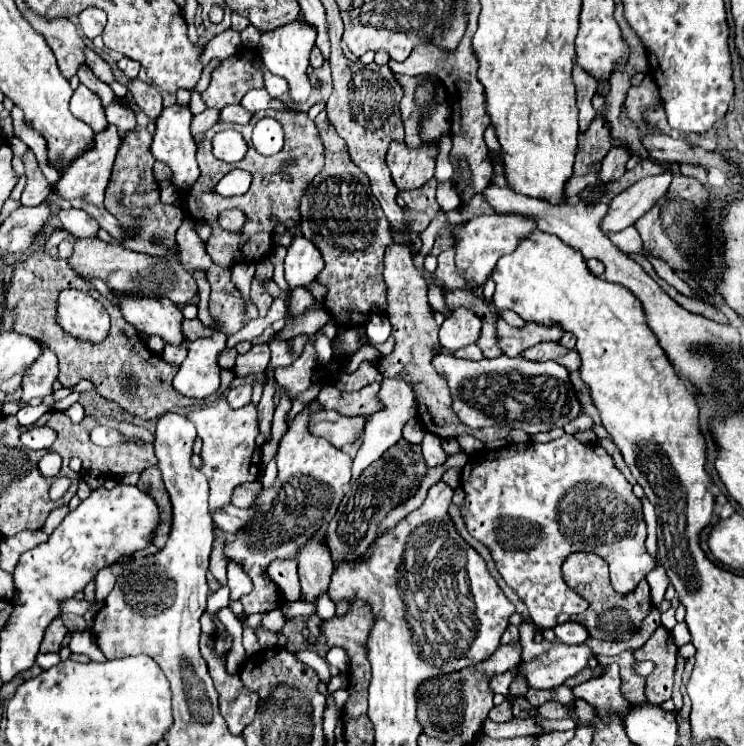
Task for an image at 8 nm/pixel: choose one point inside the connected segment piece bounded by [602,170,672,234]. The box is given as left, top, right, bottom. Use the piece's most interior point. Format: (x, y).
(626, 208)

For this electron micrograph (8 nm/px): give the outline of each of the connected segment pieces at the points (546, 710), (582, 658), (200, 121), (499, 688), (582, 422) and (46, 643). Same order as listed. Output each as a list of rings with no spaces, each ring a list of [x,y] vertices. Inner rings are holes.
[[[549,701],[537,709],[538,715],[545,719],[565,719],[569,718],[569,705],[555,701]]]
[[[554,642],[550,652],[540,656],[534,662],[522,662],[520,674],[528,678],[530,688],[550,690],[556,686],[562,686],[566,678],[572,678],[580,674],[590,658],[594,658],[594,652],[586,646],[568,646],[562,642]]]
[[[206,108],[202,114],[196,114],[192,120],[192,134],[196,136],[196,134],[202,134],[208,128],[212,128],[218,122],[218,114],[220,114],[220,110],[216,110],[216,108]]]
[[[510,670],[504,672],[504,674],[500,674],[500,676],[494,676],[494,678],[492,678],[492,690],[506,696],[506,694],[508,694],[508,686],[510,686],[512,680],[514,680],[514,678],[512,678],[512,672],[510,672]]]
[[[580,416],[566,426],[566,434],[574,435],[578,430],[592,430],[592,428],[594,428],[594,420],[590,416]]]
[[[56,618],[56,620],[46,628],[46,634],[44,634],[40,652],[60,652],[60,644],[62,644],[62,640],[64,640],[66,634],[68,634],[66,626],[62,624],[60,618]]]

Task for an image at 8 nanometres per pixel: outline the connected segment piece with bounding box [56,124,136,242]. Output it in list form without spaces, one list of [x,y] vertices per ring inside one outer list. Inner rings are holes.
[[[108,124],[108,128],[106,128],[104,132],[98,132],[98,134],[94,136],[94,146],[92,146],[92,150],[88,150],[86,154],[82,154],[78,160],[72,162],[72,166],[66,170],[66,174],[62,176],[62,180],[56,184],[56,190],[58,190],[58,194],[60,194],[62,198],[70,200],[70,204],[72,204],[74,208],[86,210],[94,220],[98,220],[100,228],[104,228],[114,240],[124,242],[124,240],[128,240],[128,236],[134,236],[136,230],[120,228],[118,220],[104,208],[104,190],[106,190],[106,186],[108,186],[108,180],[110,180],[110,170],[112,170],[112,164],[114,164],[118,146],[120,146],[118,130]]]

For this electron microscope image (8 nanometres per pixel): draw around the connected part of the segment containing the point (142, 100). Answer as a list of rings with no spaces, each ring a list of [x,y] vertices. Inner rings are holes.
[[[134,80],[130,84],[130,92],[132,92],[134,102],[146,112],[146,116],[156,122],[160,118],[160,112],[162,112],[162,96],[160,96],[160,92],[156,88],[140,82],[140,80]]]

